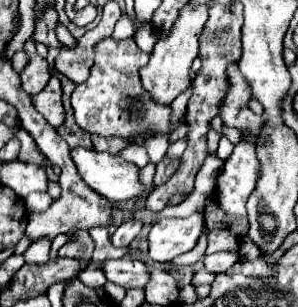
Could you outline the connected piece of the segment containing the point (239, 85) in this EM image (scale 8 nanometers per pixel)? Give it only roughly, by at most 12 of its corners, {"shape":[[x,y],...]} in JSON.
{"shape":[[231,65],[219,115],[227,127],[259,139],[265,121],[247,105],[249,83]]}

